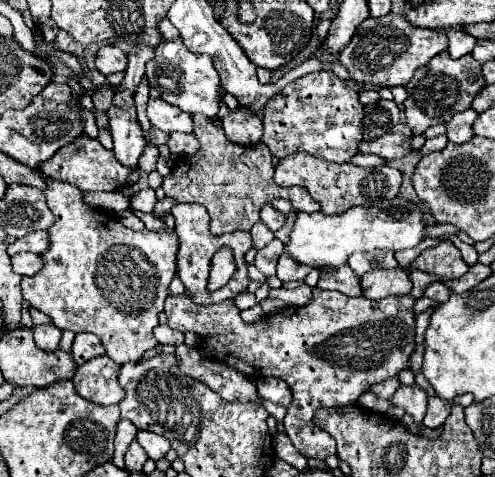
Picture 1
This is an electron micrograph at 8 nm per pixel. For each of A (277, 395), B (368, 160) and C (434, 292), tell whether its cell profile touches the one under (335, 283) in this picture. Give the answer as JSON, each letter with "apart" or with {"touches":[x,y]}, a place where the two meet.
{"A":"apart","B":"apart","C":"apart"}

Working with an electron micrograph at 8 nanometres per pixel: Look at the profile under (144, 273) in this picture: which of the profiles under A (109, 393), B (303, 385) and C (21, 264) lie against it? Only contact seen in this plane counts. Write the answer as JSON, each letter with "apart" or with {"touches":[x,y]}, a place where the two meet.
{"A":{"touches":[112,359]},"B":{"touches":[164,302]},"C":{"touches":[39,270]}}

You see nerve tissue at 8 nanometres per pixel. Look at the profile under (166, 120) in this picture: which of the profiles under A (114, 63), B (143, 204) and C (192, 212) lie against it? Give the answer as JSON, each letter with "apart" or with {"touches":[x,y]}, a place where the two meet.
{"A":"apart","B":"apart","C":"apart"}

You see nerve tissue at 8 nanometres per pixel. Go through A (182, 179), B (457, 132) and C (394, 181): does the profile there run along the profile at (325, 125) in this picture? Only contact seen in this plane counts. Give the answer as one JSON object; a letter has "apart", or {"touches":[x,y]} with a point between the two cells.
{"A":{"touches":[266,146]},"B":"apart","C":{"touches":[316,155]}}

